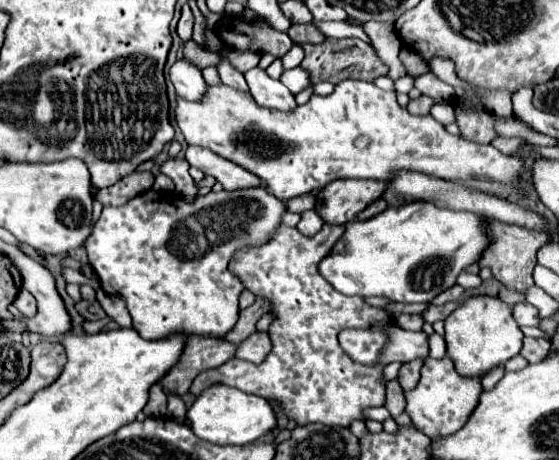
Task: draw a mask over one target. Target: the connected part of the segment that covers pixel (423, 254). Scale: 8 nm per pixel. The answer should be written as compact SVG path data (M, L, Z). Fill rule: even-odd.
M412 202L400 208L388 206L370 220L352 220L344 224L344 234L328 256L318 264L320 274L342 294L348 296L382 296L392 302L432 302L434 296L450 288L462 268L478 262L482 250L488 246L484 218L472 212L456 212L436 208L432 202Z

